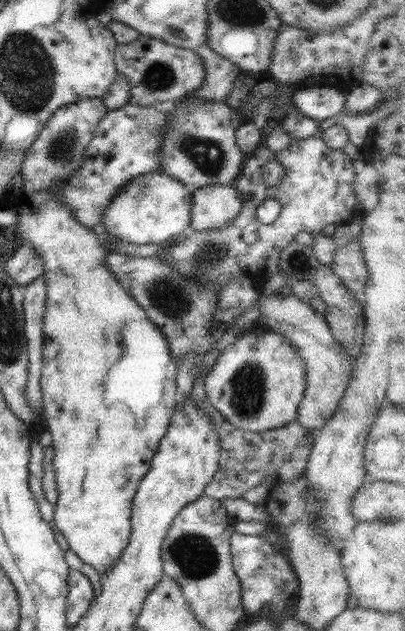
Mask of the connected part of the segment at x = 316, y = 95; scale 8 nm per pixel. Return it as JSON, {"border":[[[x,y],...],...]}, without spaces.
{"border":[[[335,84],[296,88],[291,96],[297,110],[308,119],[326,121],[344,111],[347,93]]]}

